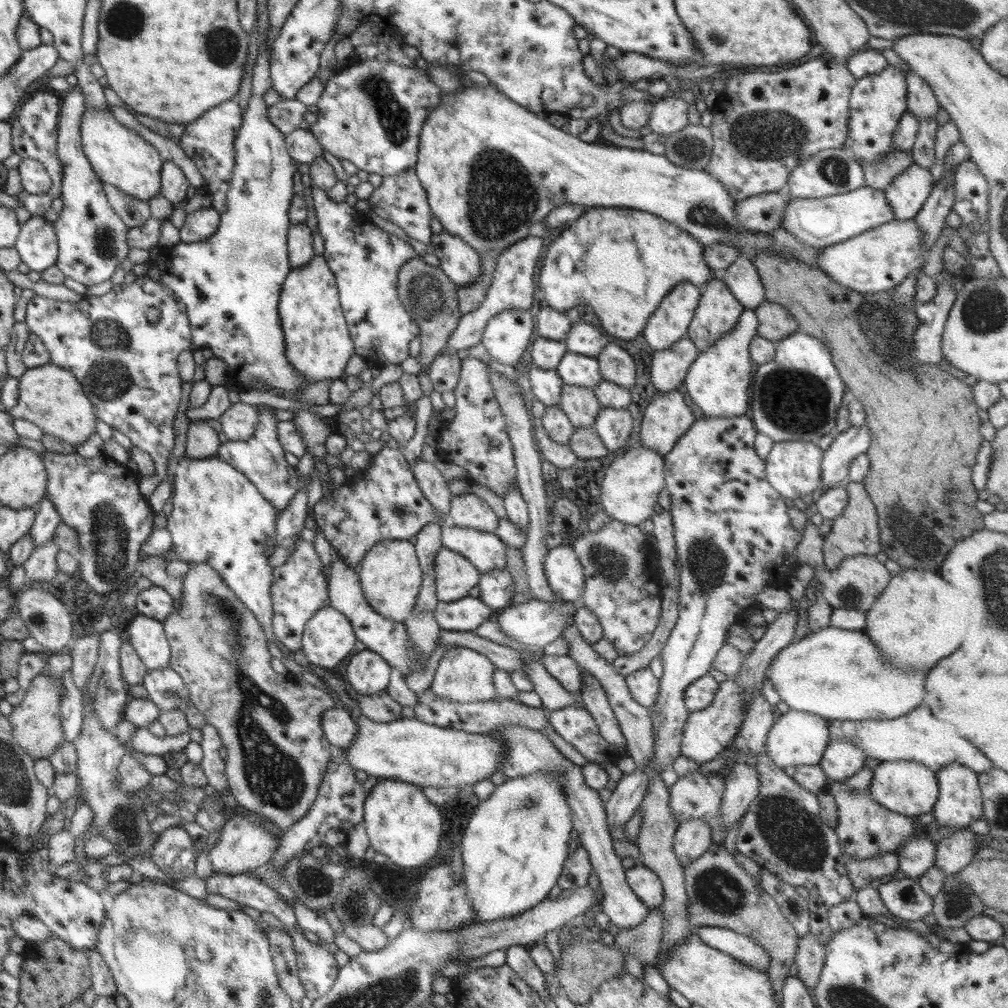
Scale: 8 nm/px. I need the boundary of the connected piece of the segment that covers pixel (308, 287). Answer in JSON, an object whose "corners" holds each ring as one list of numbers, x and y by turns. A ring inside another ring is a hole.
{"corners":[[314,255,308,264,288,273,279,297,278,318,284,333,286,360,308,384,343,375,355,349,340,308,334,273,323,255]]}

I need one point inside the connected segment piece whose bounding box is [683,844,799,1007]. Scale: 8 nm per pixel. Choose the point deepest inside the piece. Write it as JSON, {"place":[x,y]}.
{"place":[721,893]}

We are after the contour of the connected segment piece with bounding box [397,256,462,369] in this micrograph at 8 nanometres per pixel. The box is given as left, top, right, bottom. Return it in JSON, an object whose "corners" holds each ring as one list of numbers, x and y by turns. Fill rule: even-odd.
{"corners":[[419,256,411,258,399,270,397,294,403,308,419,328,422,344,418,360,422,369,429,369,438,353,446,347,449,336,458,327,462,315,458,310,457,288,440,267,428,265]]}

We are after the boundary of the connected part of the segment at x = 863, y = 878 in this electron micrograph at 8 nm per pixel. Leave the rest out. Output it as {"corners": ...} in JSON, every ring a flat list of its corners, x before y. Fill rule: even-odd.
{"corners":[[896,852,884,853,865,859,851,859,847,856,845,867,855,890,868,884,876,884,882,876,899,875,899,856]]}

